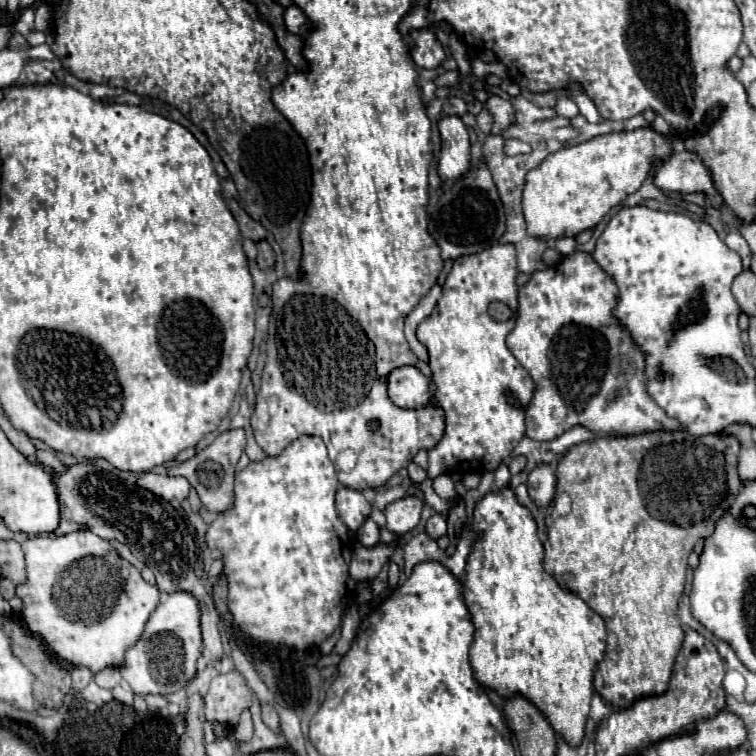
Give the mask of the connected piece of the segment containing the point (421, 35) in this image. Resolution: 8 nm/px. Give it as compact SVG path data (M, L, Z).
M429 28L411 30L413 46L411 46L411 58L421 68L437 68L445 60L445 52L441 42L435 38L435 34Z

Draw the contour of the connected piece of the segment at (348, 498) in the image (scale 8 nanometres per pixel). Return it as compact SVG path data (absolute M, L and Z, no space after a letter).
M341 486L337 490L337 512L351 530L357 530L369 518L371 504L363 492Z

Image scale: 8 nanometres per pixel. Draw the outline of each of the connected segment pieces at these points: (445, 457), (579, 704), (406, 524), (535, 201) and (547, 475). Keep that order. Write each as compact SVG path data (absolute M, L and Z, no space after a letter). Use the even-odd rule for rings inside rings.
M497 244L479 254L461 256L455 260L447 284L443 286L443 298L435 306L433 314L427 316L419 328L417 338L429 350L429 366L433 372L433 382L437 392L433 396L435 404L445 410L447 428L441 442L429 450L429 478L437 478L445 472L491 472L495 470L521 442L525 436L525 408L533 398L535 382L531 380L529 372L515 360L511 350L505 344L507 334L515 326L515 314L505 322L495 322L489 316L489 304L495 300L505 302L513 312L517 310L517 262L515 262L515 246L511 244ZM507 392L515 396L517 404L511 404Z
M507 486L503 490L499 490L497 494L491 492L487 494L477 506L475 506L475 514L473 514L473 530L477 532L477 542L473 546L473 552L469 556L469 562L467 562L467 568L465 568L465 602L471 610L471 616L473 616L473 624L475 624L475 640L473 640L473 646L471 646L471 652L469 652L469 660L471 660L471 668L473 668L473 678L495 690L499 696L503 698L513 698L513 696L523 696L527 698L531 704L535 704L535 708L551 722L553 730L569 744L569 746L579 746L581 740L583 740L583 734L585 734L585 722L587 722L587 716L589 716L589 702L591 702L591 696L593 696L593 672L597 668L597 664L601 662L603 654L605 654L605 624L603 624L603 618L593 612L579 596L575 596L573 592L569 590L563 590L555 578L551 574L547 574L543 570L543 544L537 536L537 524L531 516L531 512L517 504L515 500L515 492Z
M409 496L399 502L393 502L391 506L387 506L387 510L383 510L385 528L389 532L395 532L397 536L411 532L419 524L421 508L423 508L423 502L417 496Z
M653 128L613 132L577 146L549 154L537 168L529 170L523 188L523 212L527 234L545 240L577 236L595 224L629 194L639 190L651 170L653 158L667 158L671 140Z
M539 464L527 480L527 490L537 506L549 506L555 498L555 470L551 464Z

